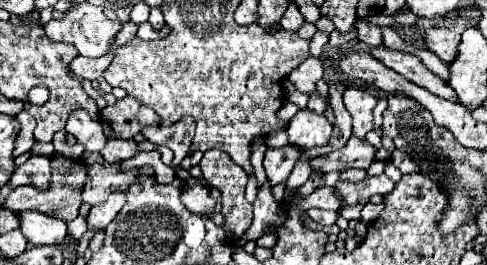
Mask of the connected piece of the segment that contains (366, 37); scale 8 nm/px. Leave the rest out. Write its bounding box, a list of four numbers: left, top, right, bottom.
[357,20,383,46]

